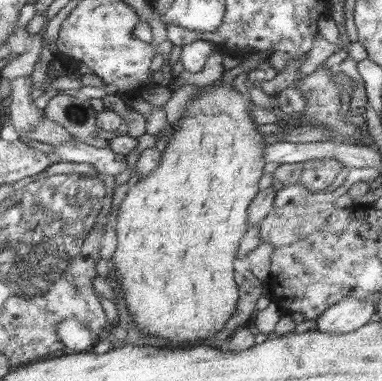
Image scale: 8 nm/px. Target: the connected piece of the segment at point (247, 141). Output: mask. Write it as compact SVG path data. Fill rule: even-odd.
M223 78L215 80L212 84L201 86L203 92L197 94L186 105L178 126L173 130L173 135L167 140L167 146L164 149L161 164L149 174L145 174L127 193L126 197L120 204L117 218L114 220L114 228L117 231L117 249L113 253L113 271L110 275L115 280L116 287L121 288L125 305L131 314L131 319L139 325L141 331L145 331L147 335L157 335L175 343L183 343L183 341L193 341L193 339L203 339L203 337L211 337L215 333L219 333L225 325L232 320L236 314L236 305L240 303L239 287L235 283L235 259L237 259L237 251L241 245L241 239L247 231L247 209L253 204L254 198L261 192L261 177L265 171L265 134L259 131L259 123L251 118L251 105L253 101L249 95L245 96L239 93L231 81L223 81Z

